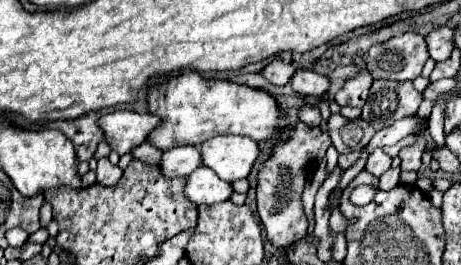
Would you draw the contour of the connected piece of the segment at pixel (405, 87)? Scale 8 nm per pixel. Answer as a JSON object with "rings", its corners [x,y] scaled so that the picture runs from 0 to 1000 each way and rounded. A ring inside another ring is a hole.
{"rings":[[[811,302],[785,408],[785,453],[807,468],[811,491],[829,491],[876,438],[902,430],[911,385],[915,355],[894,325],[894,309]]]}

